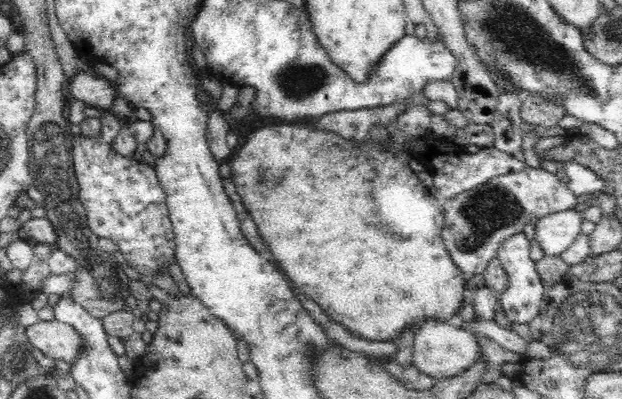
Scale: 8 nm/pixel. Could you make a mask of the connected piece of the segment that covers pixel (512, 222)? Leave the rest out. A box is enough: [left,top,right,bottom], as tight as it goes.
[441,167,579,276]

